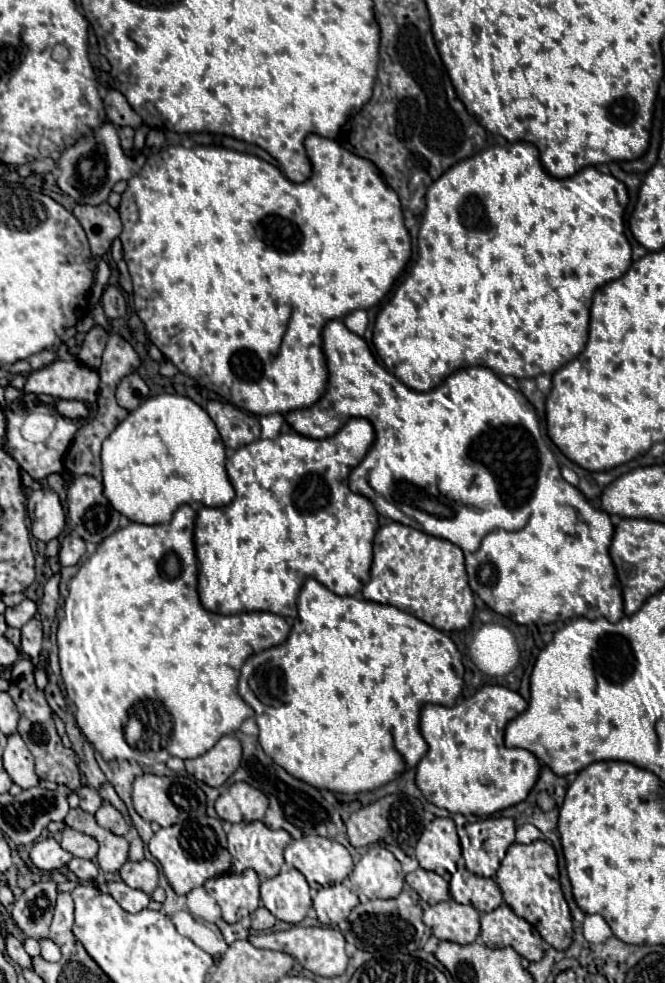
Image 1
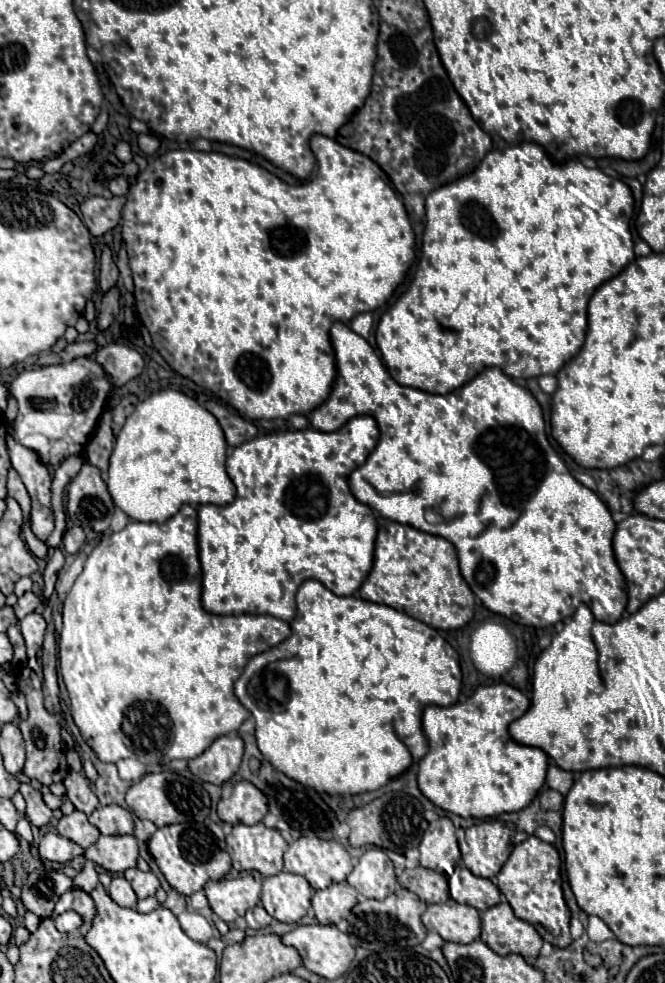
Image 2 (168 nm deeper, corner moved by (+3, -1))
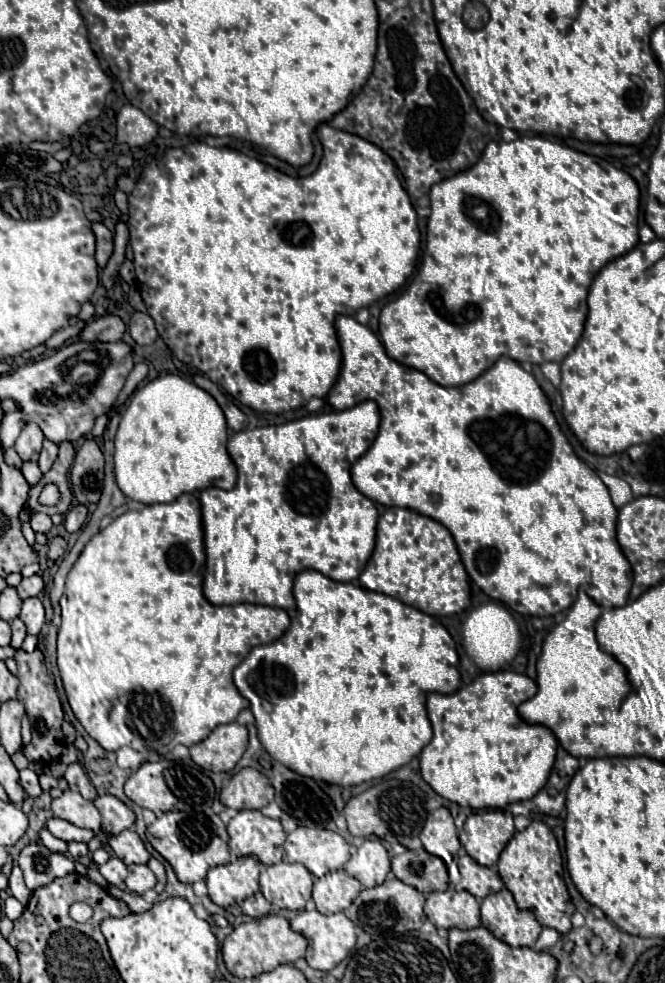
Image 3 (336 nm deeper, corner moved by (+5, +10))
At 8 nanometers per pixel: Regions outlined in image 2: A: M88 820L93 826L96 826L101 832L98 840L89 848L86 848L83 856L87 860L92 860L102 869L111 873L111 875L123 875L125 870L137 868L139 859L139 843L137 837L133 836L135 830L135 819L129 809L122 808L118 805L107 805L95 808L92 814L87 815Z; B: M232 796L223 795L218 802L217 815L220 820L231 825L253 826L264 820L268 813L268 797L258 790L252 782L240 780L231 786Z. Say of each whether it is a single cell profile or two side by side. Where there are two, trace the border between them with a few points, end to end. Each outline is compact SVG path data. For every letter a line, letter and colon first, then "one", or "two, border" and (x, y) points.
A: two, border (101, 835), (117, 834), (132, 835)
B: one

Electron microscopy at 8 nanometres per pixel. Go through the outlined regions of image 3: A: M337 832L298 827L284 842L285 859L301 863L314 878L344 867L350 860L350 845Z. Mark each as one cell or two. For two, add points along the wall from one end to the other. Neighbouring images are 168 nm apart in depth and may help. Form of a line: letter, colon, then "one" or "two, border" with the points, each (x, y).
A: one

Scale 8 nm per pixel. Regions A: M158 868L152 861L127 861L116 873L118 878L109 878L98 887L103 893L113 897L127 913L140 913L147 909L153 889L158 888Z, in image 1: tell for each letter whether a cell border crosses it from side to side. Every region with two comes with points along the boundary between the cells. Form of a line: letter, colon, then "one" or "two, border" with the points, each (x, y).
A: two, border (118, 878), (131, 887), (146, 892), (150, 896)

